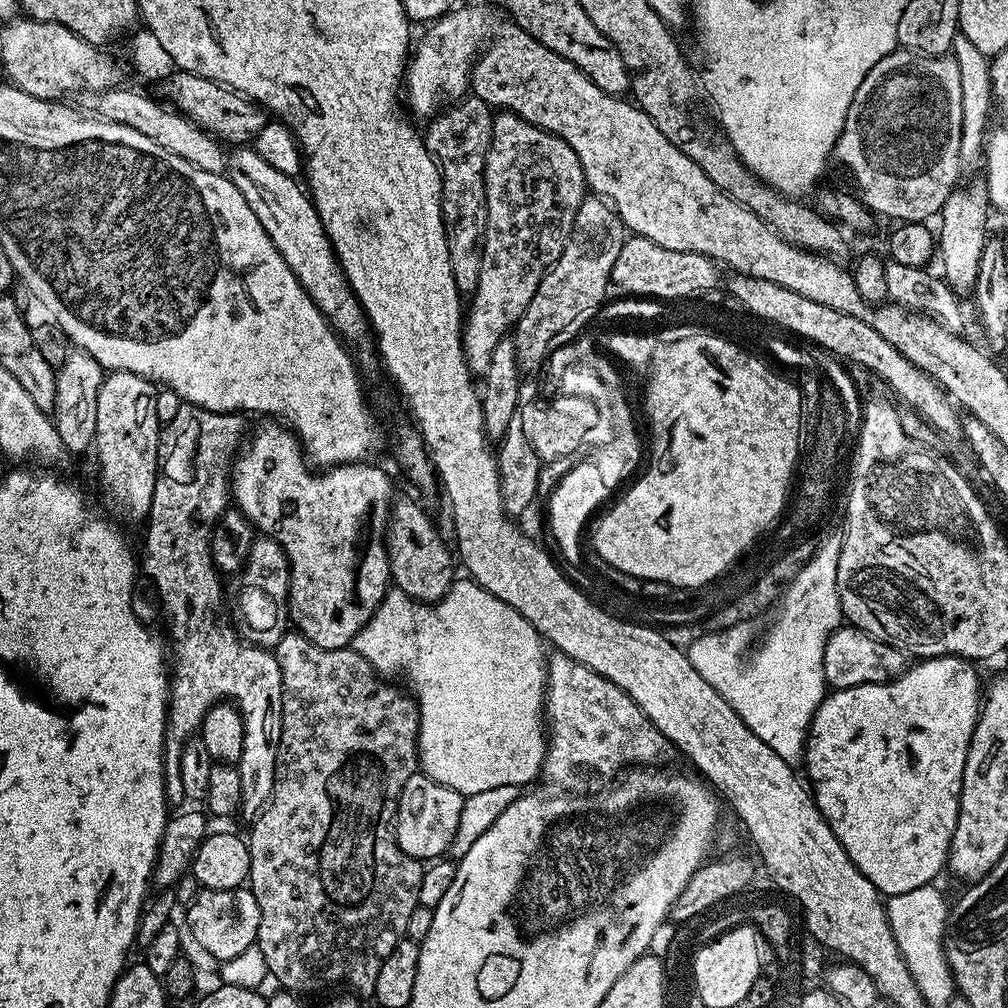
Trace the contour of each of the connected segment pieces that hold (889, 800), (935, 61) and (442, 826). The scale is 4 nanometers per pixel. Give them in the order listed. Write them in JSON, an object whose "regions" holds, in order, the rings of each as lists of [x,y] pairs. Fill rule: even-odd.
{"regions":[[[[933,656],[921,659],[909,667],[896,680],[889,684],[859,684],[853,688],[838,688],[829,691],[814,714],[812,724],[808,728],[808,741],[804,744],[803,767],[808,767],[807,779],[810,791],[816,797],[816,805],[826,818],[830,830],[834,830],[834,838],[842,842],[850,862],[858,866],[858,870],[885,897],[904,894],[932,884],[935,876],[945,871],[948,863],[950,842],[954,838],[954,826],[958,826],[958,810],[960,809],[960,791],[962,790],[962,774],[966,766],[966,754],[970,746],[970,738],[976,729],[976,720],[980,717],[982,707],[982,680],[976,673],[977,665],[961,656]]],[[[897,50],[891,52],[886,58],[882,58],[882,62],[878,62],[874,66],[874,70],[870,70],[870,74],[866,74],[866,78],[862,78],[862,86],[858,86],[858,90],[854,94],[854,102],[850,102],[846,122],[842,126],[840,136],[836,139],[834,156],[835,159],[840,159],[848,167],[848,172],[852,175],[853,182],[856,183],[857,189],[855,188],[855,191],[858,193],[858,199],[869,212],[880,218],[881,216],[889,216],[892,222],[919,224],[931,221],[931,216],[932,219],[939,217],[946,198],[950,198],[952,191],[958,187],[959,180],[956,179],[959,178],[960,171],[962,171],[960,162],[961,146],[962,85],[958,75],[958,62],[951,54],[947,56],[924,56],[920,52]]],[[[417,774],[402,786],[400,801],[396,807],[396,841],[401,850],[415,860],[432,862],[443,857],[454,842],[458,830],[458,818],[462,818],[464,797],[454,790],[431,780],[429,776]]]]}

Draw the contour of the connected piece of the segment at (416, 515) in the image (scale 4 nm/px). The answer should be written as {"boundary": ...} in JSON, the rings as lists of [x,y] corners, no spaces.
{"boundary":[[[393,499],[392,507],[388,513],[388,531],[386,533],[388,546],[388,565],[390,566],[390,580],[397,588],[401,588],[410,598],[425,604],[434,604],[441,600],[452,588],[454,573],[452,573],[452,560],[454,564],[454,552],[446,541],[440,537],[436,524],[424,513],[420,504],[412,500]]]}

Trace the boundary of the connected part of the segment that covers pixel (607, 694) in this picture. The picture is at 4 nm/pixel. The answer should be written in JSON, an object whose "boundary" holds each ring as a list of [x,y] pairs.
{"boundary":[[[552,654],[547,657],[546,663],[548,665],[548,687],[544,693],[544,711],[546,713],[548,753],[544,755],[543,775],[545,777],[548,775],[549,781],[556,782],[559,776],[564,776],[564,772],[568,772],[568,764],[588,764],[588,768],[620,768],[622,770],[629,766],[648,766],[648,758],[644,758],[646,752],[642,752],[642,748],[640,748],[640,732],[650,730],[650,718],[646,718],[646,714],[642,714],[642,710],[630,698],[630,694],[626,694],[621,688],[614,686],[614,682],[610,682],[602,674],[590,670],[585,664],[571,660],[568,656]]]}

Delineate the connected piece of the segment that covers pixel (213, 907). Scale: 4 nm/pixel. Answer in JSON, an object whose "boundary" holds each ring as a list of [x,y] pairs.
{"boundary":[[[241,886],[217,892],[200,890],[196,900],[186,908],[188,928],[196,939],[196,944],[204,952],[209,952],[216,962],[223,962],[242,954],[242,950],[253,947],[258,934],[258,902],[251,887]]]}

